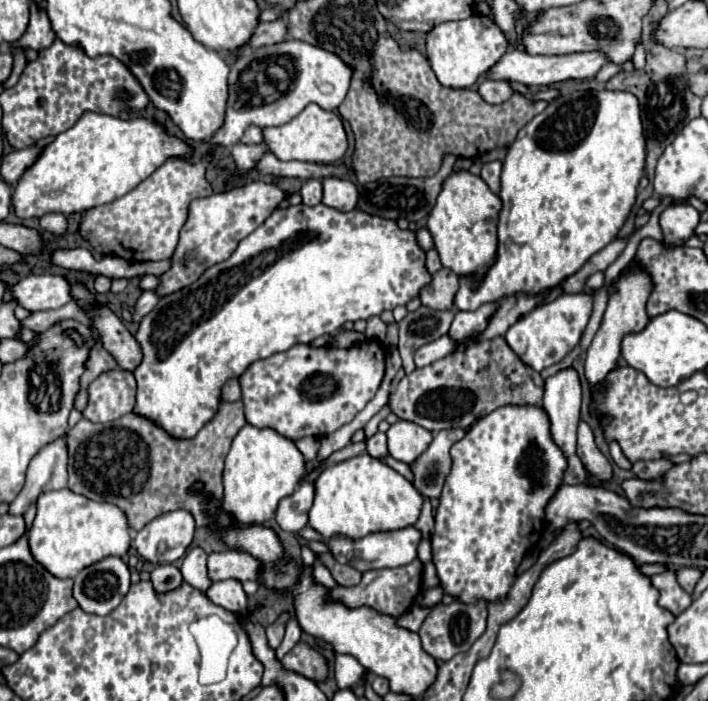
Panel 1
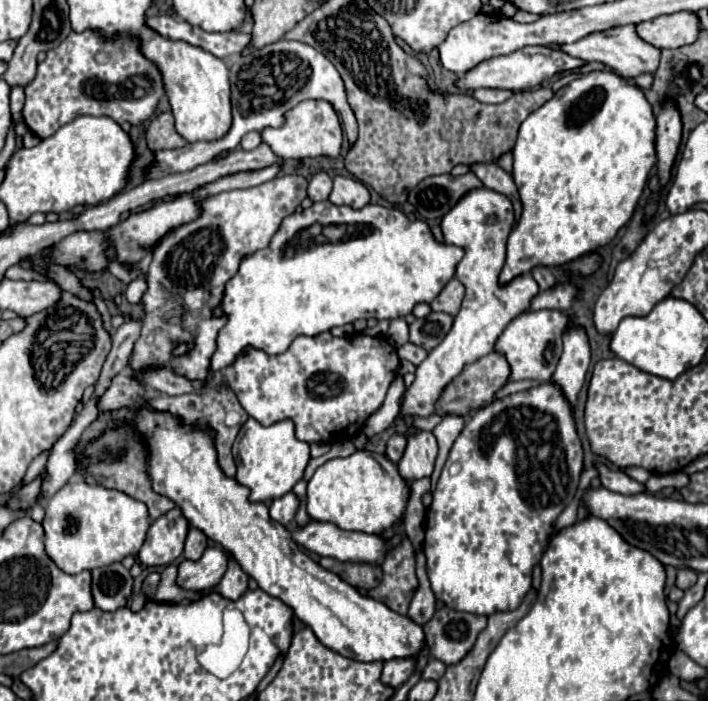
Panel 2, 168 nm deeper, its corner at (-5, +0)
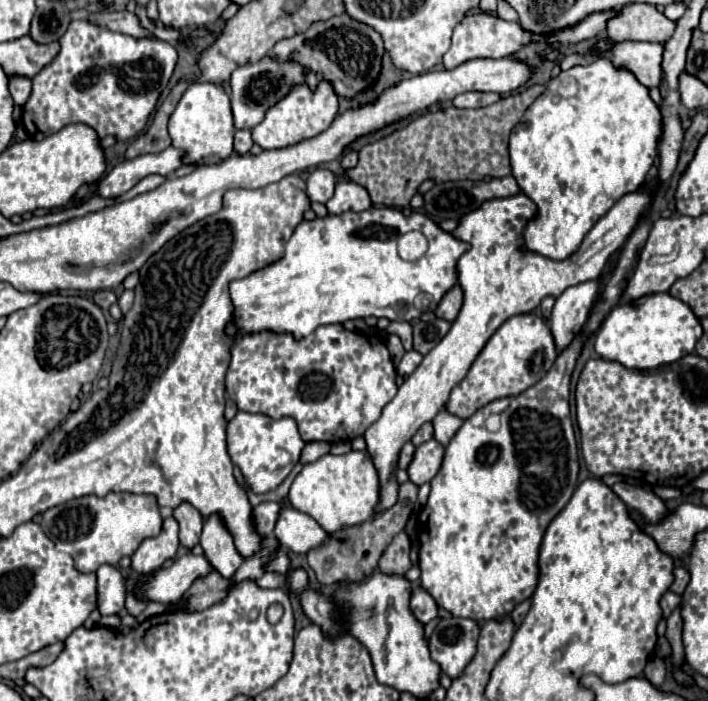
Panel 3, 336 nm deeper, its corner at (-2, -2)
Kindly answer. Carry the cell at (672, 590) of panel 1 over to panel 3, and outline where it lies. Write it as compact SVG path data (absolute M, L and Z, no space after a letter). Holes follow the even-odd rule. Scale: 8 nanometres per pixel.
M667 591L663 597L661 597L661 609L663 609L663 617L667 619L671 615L671 611L681 603L681 597L675 595L673 591Z

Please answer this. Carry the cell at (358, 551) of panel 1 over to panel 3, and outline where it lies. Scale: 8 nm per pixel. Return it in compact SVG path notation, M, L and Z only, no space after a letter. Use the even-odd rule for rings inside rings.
M281 505L275 523L275 537L283 547L289 547L295 553L307 553L311 547L319 547L319 543L327 539L327 533L309 515L289 505Z

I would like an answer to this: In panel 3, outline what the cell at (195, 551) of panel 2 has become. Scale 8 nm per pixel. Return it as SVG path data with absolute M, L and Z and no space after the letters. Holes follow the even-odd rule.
M181 503L173 509L173 519L179 523L179 541L187 549L199 543L199 535L203 529L203 517L191 503Z

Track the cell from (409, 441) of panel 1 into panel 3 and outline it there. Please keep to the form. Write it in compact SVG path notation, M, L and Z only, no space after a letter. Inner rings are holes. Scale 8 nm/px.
M435 439L427 441L427 443L421 443L415 451L415 457L407 469L409 473L409 479L415 483L415 485L423 485L423 483L429 483L439 467L441 467L441 461L443 461L443 445L437 443Z

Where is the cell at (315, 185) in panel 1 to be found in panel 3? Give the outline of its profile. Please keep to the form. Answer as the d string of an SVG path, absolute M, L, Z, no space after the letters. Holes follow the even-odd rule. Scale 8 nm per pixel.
M315 169L307 177L307 197L317 203L327 203L335 193L335 175L329 169Z

